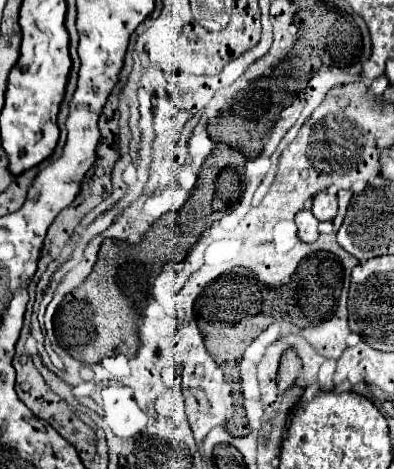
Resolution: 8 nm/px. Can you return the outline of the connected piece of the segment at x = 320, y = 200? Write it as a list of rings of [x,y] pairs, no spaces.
[[[318,192],[314,196],[314,206],[312,206],[312,214],[318,218],[318,220],[334,220],[338,212],[338,200],[334,194],[330,192]]]

